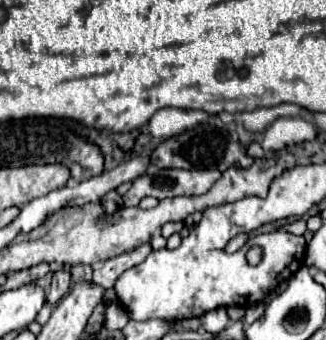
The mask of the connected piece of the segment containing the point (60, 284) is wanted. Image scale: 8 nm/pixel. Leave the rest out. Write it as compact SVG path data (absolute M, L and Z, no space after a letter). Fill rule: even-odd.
M62 265L58 271L54 271L52 275L52 283L50 283L50 293L48 293L48 303L56 305L70 289L70 271L66 265Z

